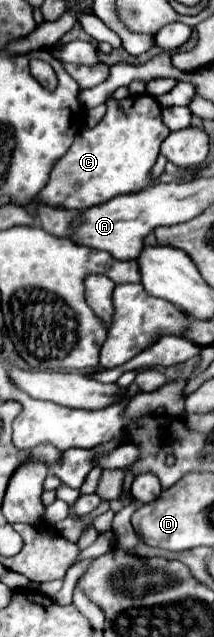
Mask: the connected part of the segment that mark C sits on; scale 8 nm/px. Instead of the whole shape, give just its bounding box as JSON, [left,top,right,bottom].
[35,94,169,212]

